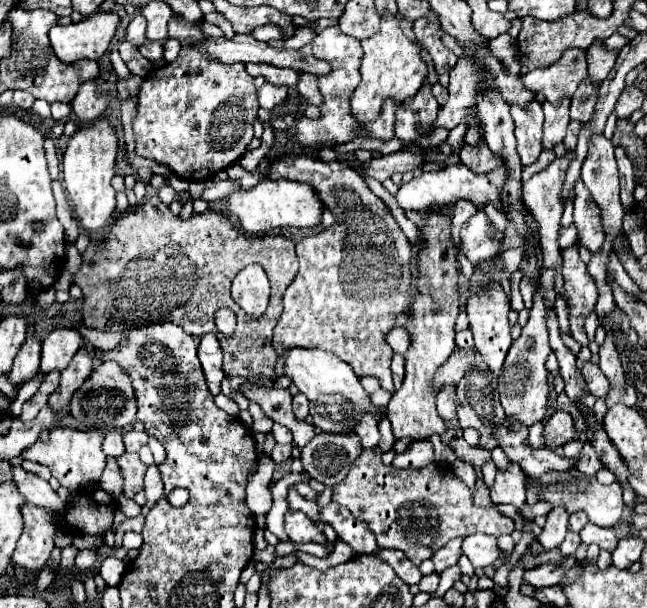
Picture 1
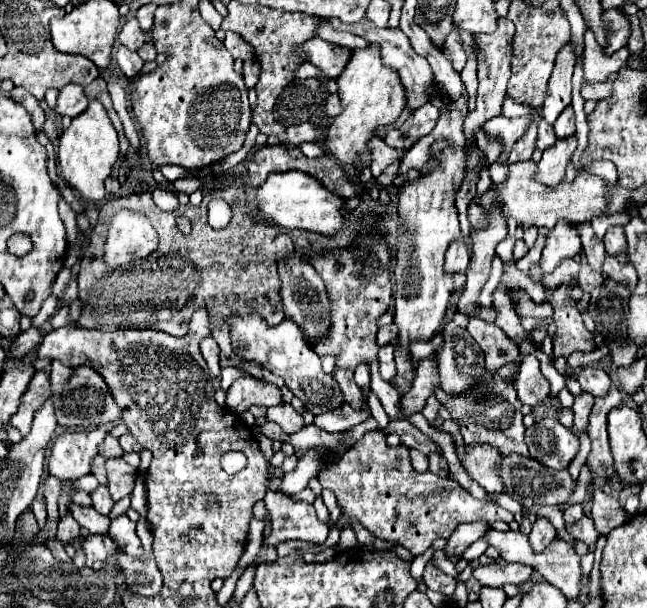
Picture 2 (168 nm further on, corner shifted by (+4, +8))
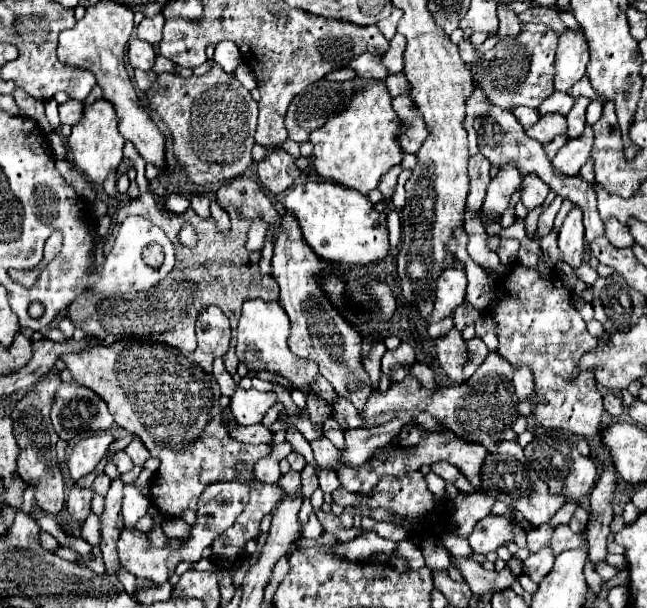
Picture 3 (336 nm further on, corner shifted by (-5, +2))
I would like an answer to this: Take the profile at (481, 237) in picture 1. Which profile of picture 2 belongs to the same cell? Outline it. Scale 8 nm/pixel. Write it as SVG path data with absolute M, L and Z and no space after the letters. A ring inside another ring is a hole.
M457 239L455 243L451 243L449 251L445 253L445 273L447 275L455 275L455 273L465 273L469 267L469 247Z

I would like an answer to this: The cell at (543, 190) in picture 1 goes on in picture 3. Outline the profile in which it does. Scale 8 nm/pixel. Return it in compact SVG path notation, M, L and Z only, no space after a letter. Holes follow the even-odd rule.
M586 125L582 137L578 139L568 139L568 143L556 153L552 159L552 165L556 171L564 175L578 175L580 167L588 161L590 149L592 149L592 127Z

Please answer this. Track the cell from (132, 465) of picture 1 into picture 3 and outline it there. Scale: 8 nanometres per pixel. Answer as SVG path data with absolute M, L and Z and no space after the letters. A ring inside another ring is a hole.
M118 477L112 481L108 493L106 493L106 507L102 513L102 555L106 563L106 573L114 575L118 565L118 553L116 553L116 541L120 537L120 531L124 529L122 521L122 491L126 483Z

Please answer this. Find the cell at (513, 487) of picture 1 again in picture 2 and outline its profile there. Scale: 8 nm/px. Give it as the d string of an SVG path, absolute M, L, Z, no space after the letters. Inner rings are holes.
M465 445L465 453L459 455L461 465L469 473L471 479L475 479L487 493L503 493L503 483L501 483L501 467L499 459L501 453L495 447L489 445Z

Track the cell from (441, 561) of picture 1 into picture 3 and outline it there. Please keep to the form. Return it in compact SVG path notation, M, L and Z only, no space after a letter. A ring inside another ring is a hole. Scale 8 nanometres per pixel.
M514 513L488 515L482 521L478 521L468 537L472 551L486 555L490 551L496 551L500 545L512 541L512 525L510 525L512 517Z

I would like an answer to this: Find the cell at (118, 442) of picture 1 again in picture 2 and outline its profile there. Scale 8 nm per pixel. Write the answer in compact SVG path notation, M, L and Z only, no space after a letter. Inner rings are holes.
M107 435L105 441L99 445L99 453L101 453L105 459L109 459L109 457L121 457L121 455L123 455L119 441L117 441L115 437L111 437L111 435Z

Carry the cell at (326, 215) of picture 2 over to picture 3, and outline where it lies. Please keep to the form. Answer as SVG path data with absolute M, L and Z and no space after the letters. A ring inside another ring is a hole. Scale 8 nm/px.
M332 181L300 183L286 191L284 207L298 221L306 243L322 259L366 265L370 261L380 261L390 253L386 217L354 189L346 189Z

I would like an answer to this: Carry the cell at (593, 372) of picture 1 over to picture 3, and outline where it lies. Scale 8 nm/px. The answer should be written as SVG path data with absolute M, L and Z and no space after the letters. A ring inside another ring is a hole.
M602 389L602 399L604 399L604 409L610 413L610 415L614 415L614 417L618 417L620 413L622 413L622 399L620 399L620 395L616 395L616 393L612 393L612 391L608 391L608 389Z

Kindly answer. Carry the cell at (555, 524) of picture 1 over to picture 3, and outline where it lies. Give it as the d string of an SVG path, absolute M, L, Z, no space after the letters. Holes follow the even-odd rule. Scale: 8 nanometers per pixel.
M546 545L546 547L542 547L540 551L532 553L532 555L524 561L524 565L526 565L526 573L530 575L530 579L532 579L534 583L540 583L540 581L544 579L544 575L548 575L550 569L552 569L552 565L554 565L554 553L552 553L552 549Z

